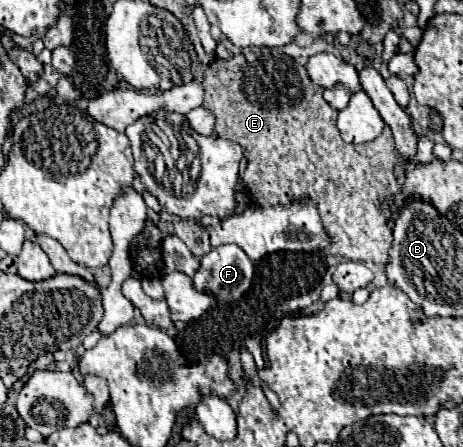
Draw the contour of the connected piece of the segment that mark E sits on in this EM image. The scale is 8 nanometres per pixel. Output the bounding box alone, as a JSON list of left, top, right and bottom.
[202,49,400,265]

